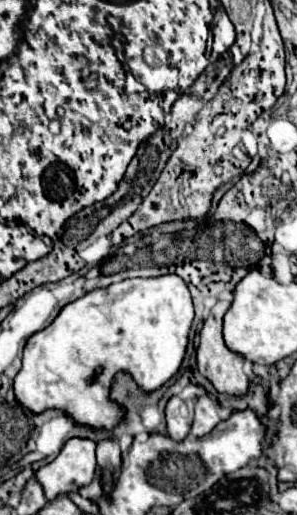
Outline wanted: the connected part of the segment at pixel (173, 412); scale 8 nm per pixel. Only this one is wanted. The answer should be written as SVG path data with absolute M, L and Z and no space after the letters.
M172 396L168 400L168 406L166 406L168 434L176 442L182 442L188 436L188 432L190 432L190 420L184 414L184 406L188 408L188 412L192 412L192 408L194 408L192 402L182 402L178 396Z

